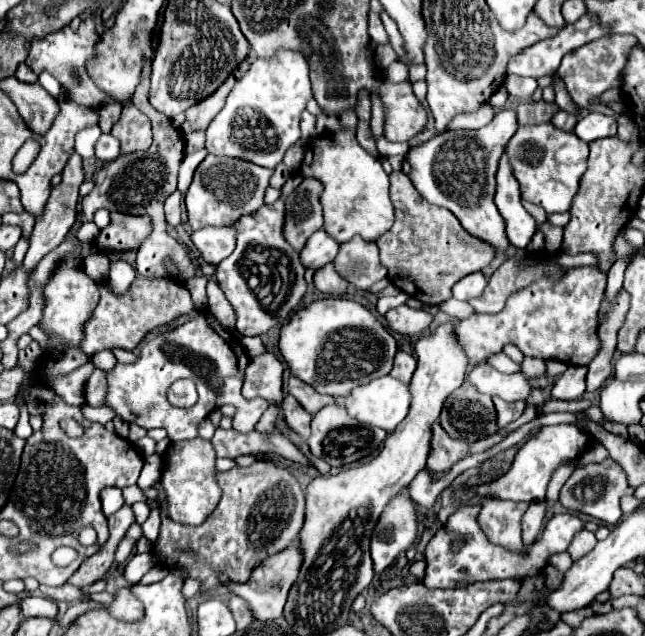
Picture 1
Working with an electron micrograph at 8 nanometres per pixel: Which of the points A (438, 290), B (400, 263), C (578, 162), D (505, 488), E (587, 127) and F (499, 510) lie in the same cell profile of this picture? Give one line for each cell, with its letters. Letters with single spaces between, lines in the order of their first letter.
A B
C
D
E
F

